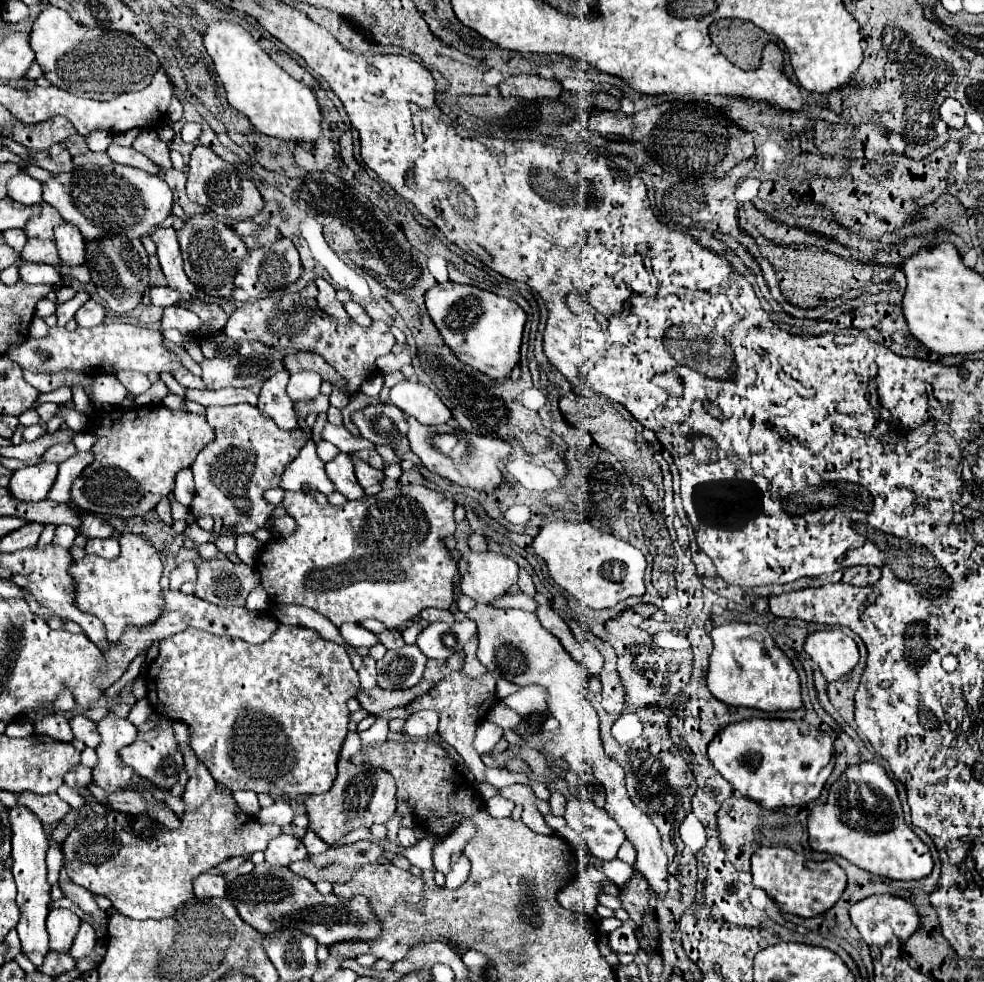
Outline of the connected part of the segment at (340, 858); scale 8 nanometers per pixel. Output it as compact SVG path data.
M355 841L349 845L329 847L320 855L308 855L293 862L289 868L294 873L307 877L312 883L327 881L347 883L353 877L353 871L365 863L379 863L385 857L385 849L375 841Z

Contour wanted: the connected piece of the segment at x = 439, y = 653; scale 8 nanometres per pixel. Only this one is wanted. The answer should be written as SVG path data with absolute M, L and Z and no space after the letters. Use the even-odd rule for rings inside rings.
M471 619L461 623L429 623L417 635L417 647L429 659L449 659L461 651L475 633L477 625Z

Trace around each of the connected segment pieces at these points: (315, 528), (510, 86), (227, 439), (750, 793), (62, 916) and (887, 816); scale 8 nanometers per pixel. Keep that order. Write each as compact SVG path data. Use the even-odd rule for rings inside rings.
M397 485L395 489L387 489L381 491L375 497L365 497L359 501L347 501L345 505L319 505L313 495L307 495L303 491L285 491L285 499L283 505L287 509L287 513L297 521L297 531L289 537L277 537L273 541L269 541L265 545L265 551L261 553L261 557L255 563L255 569L261 575L261 587L267 591L269 599L277 605L285 603L285 605L303 605L309 607L317 613L321 613L323 617L327 617L335 627L341 627L343 623L361 623L363 619L379 619L381 623L385 623L389 629L395 629L397 625L409 621L411 617L417 617L423 609L427 607L437 607L437 609L449 609L451 603L455 601L455 577L457 577L457 561L453 559L451 551L445 547L445 539L453 537L455 533L455 521L453 521L453 509L455 503L453 499L445 497L443 493L437 493L425 485Z
M515 75L501 81L499 91L503 97L517 97L517 99L555 99L563 89L559 81L543 79L539 75Z
M231 405L231 407L209 407L207 409L207 421L215 431L215 441L211 445L207 445L195 459L195 463L191 465L193 469L193 477L195 477L195 497L191 503L191 513L195 517L199 515L211 515L213 519L221 519L225 527L233 529L235 537L241 535L253 535L257 529L265 527L271 513L273 513L273 505L265 501L263 493L267 489L275 489L279 487L281 475L287 467L287 463L291 463L301 447L307 443L307 435L303 429L291 429L291 431L283 431L279 427L275 427L275 423L269 417L263 417L263 413L255 407L255 405Z
M753 717L731 723L717 733L709 745L709 761L735 791L761 807L793 807L819 799L833 771L833 741L805 721Z
M51 909L47 917L47 933L49 933L49 949L57 953L67 953L79 931L81 919L69 909Z
M867 761L847 767L847 771L831 785L827 803L811 809L807 827L811 849L841 855L853 865L879 877L919 881L933 871L931 851L905 825L897 787L879 763Z

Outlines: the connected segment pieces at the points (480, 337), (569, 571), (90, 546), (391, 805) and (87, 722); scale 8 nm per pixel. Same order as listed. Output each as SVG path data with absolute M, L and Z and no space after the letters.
M447 281L425 293L425 305L445 343L461 363L475 367L491 379L511 375L511 369L519 363L519 347L527 319L525 311L515 301L471 285Z
M549 521L533 539L533 549L547 563L551 579L591 609L607 609L627 597L641 597L645 593L643 573L647 561L643 553L627 541L601 533L587 523Z
M107 537L107 539L87 539L85 545L85 553L93 553L105 559L115 559L119 557L119 543L115 537Z
M339 761L339 773L333 781L333 787L323 795L309 795L305 801L305 809L309 815L309 829L313 829L327 845L337 843L347 833L359 827L371 827L373 823L385 825L389 817L395 813L397 797L395 797L395 781L393 777L377 767L353 765L351 761Z
M73 715L71 717L71 729L77 741L83 741L86 747L95 749L101 742L101 737L97 731L96 724L91 719L87 719L85 715Z

